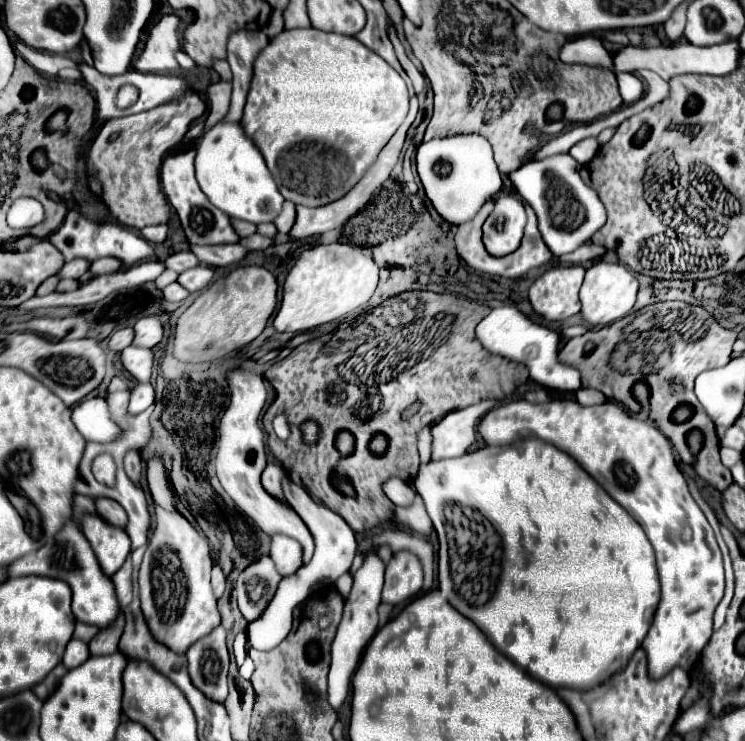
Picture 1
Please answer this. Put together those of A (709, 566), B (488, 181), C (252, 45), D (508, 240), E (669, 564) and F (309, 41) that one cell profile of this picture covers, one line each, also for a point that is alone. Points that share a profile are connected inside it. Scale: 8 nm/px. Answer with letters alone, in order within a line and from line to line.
A E
B
C
D
F

